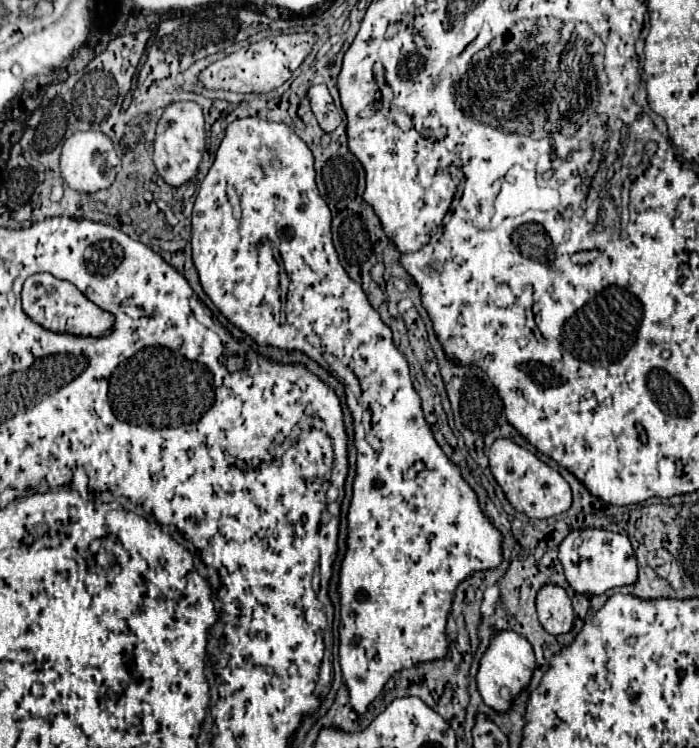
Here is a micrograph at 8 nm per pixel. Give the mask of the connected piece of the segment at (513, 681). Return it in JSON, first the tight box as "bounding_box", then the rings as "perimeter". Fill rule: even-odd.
{"bounding_box":[477,631,535,713],"perimeter":[[[497,631],[491,639],[491,645],[487,647],[487,651],[483,653],[479,661],[477,687],[483,701],[499,713],[507,711],[511,705],[511,699],[517,697],[517,693],[523,687],[527,687],[533,675],[533,669],[535,669],[535,655],[533,655],[531,643],[515,631]]]}

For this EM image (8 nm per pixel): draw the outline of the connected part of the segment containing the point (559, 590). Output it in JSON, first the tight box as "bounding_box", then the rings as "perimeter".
{"bounding_box":[537,585,573,635],"perimeter":[[[543,585],[537,593],[537,613],[539,623],[551,635],[561,635],[573,627],[573,609],[571,599],[565,589],[559,585]]]}

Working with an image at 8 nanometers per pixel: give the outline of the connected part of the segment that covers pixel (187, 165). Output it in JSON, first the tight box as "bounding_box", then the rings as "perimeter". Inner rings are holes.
{"bounding_box":[155,101,206,187],"perimeter":[[[193,101],[171,103],[157,125],[155,167],[157,173],[172,187],[179,187],[195,177],[206,145],[205,119],[201,107]]]}

